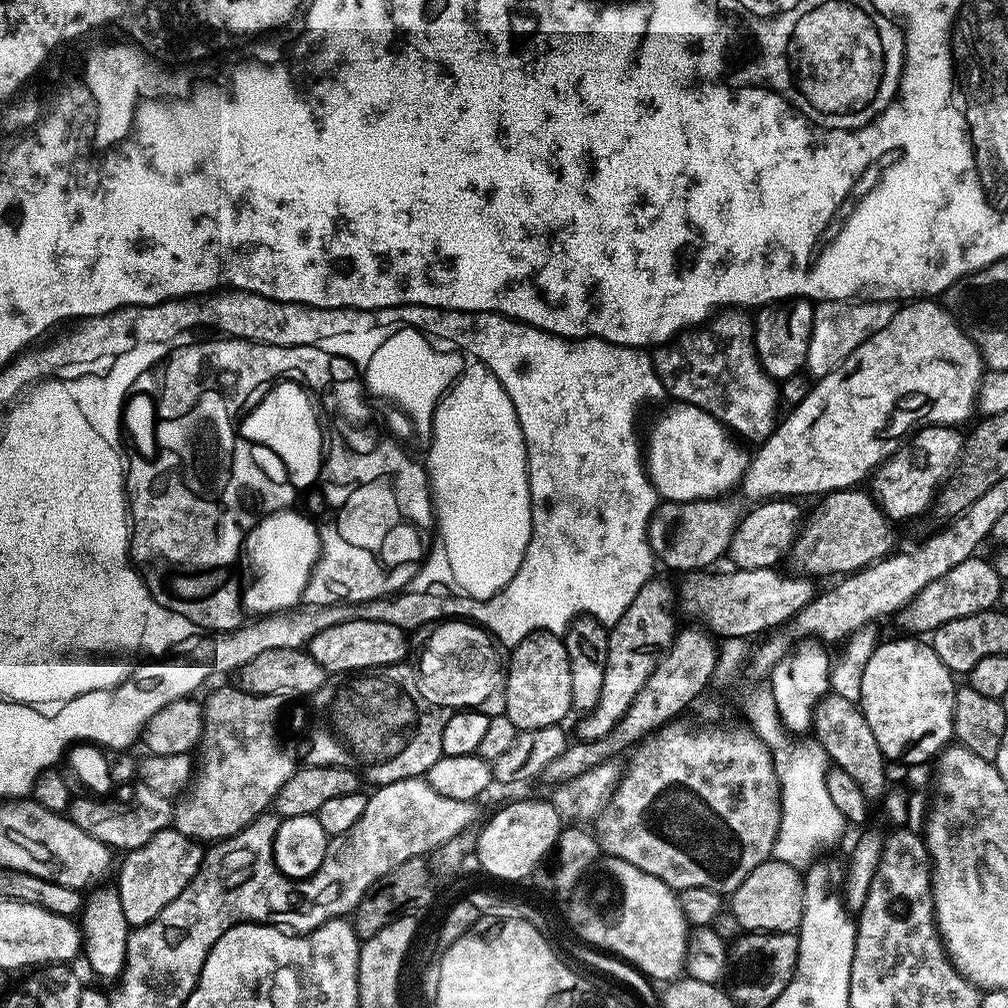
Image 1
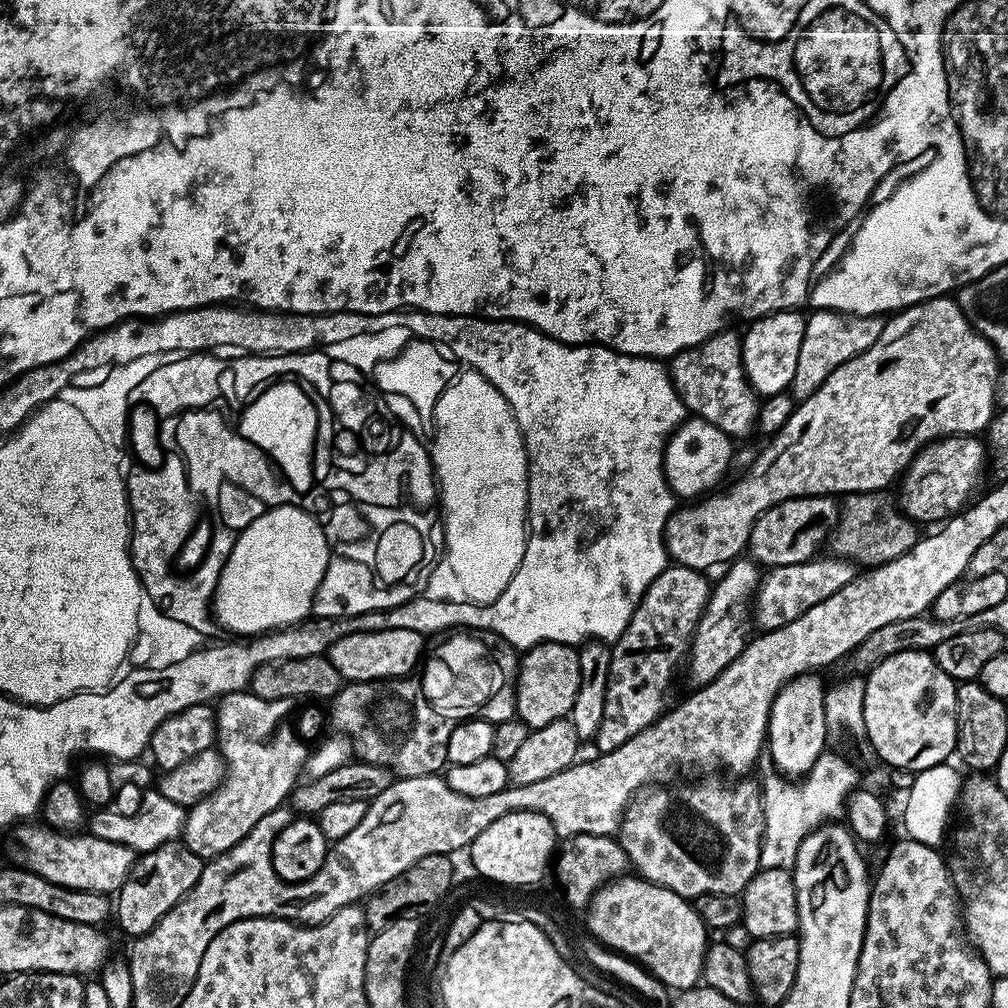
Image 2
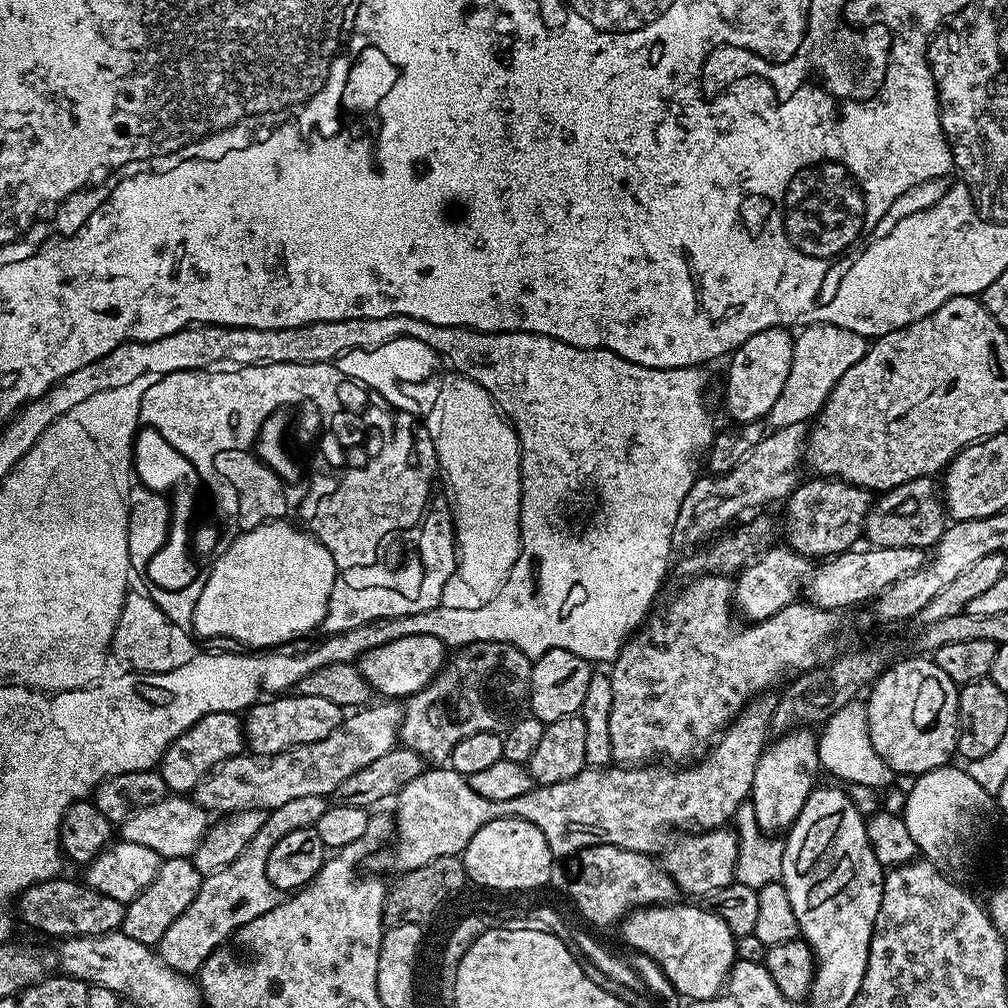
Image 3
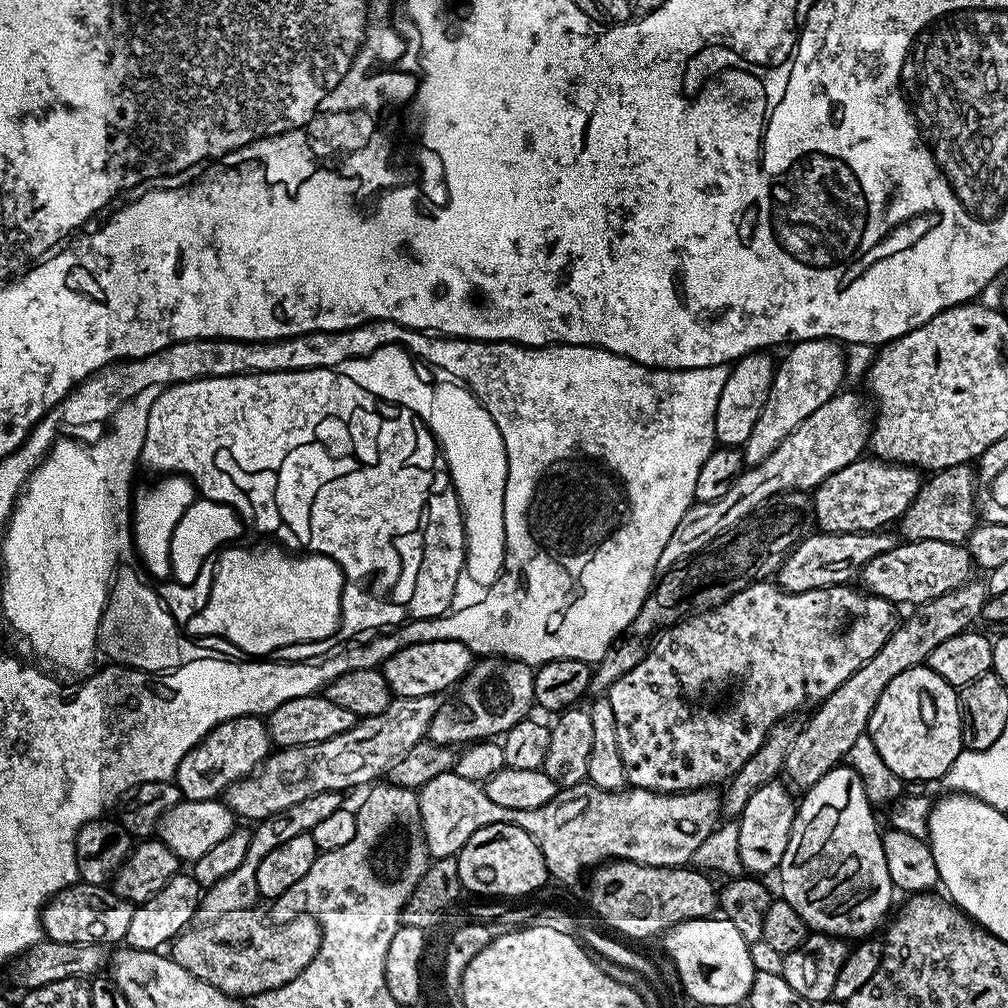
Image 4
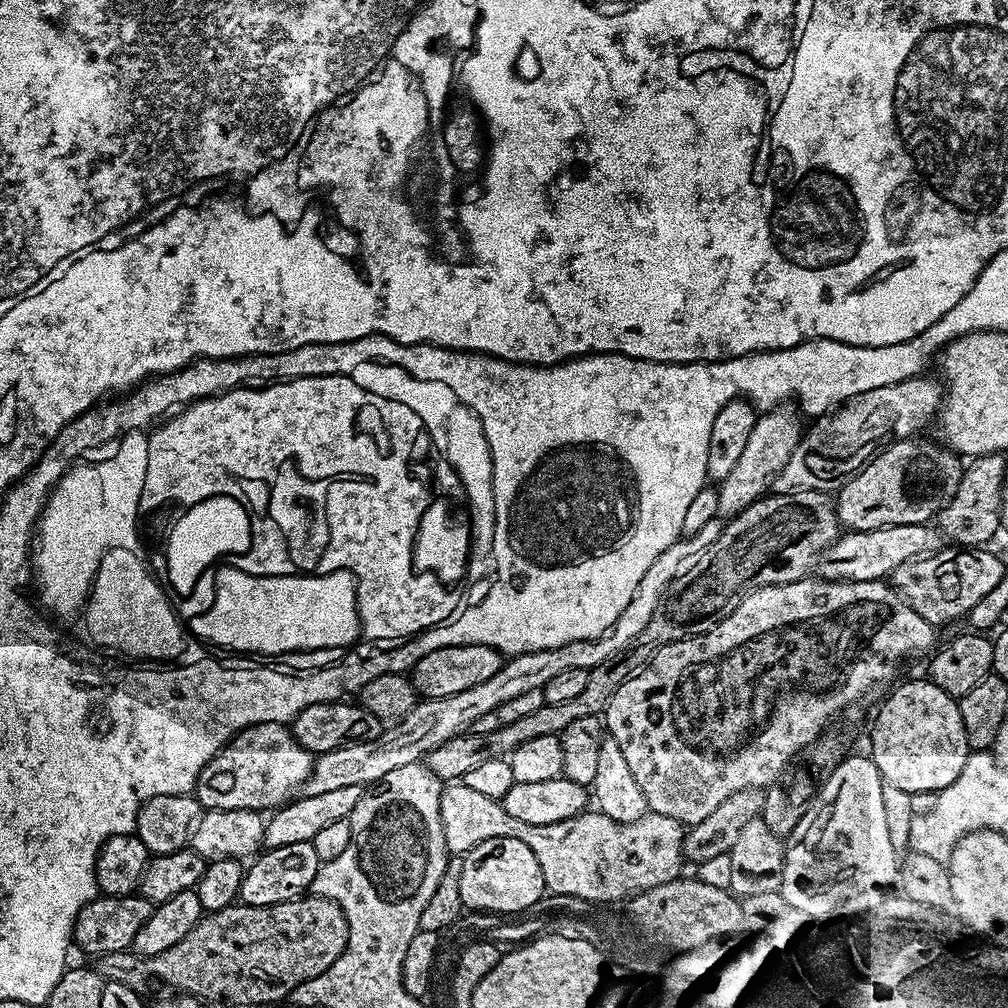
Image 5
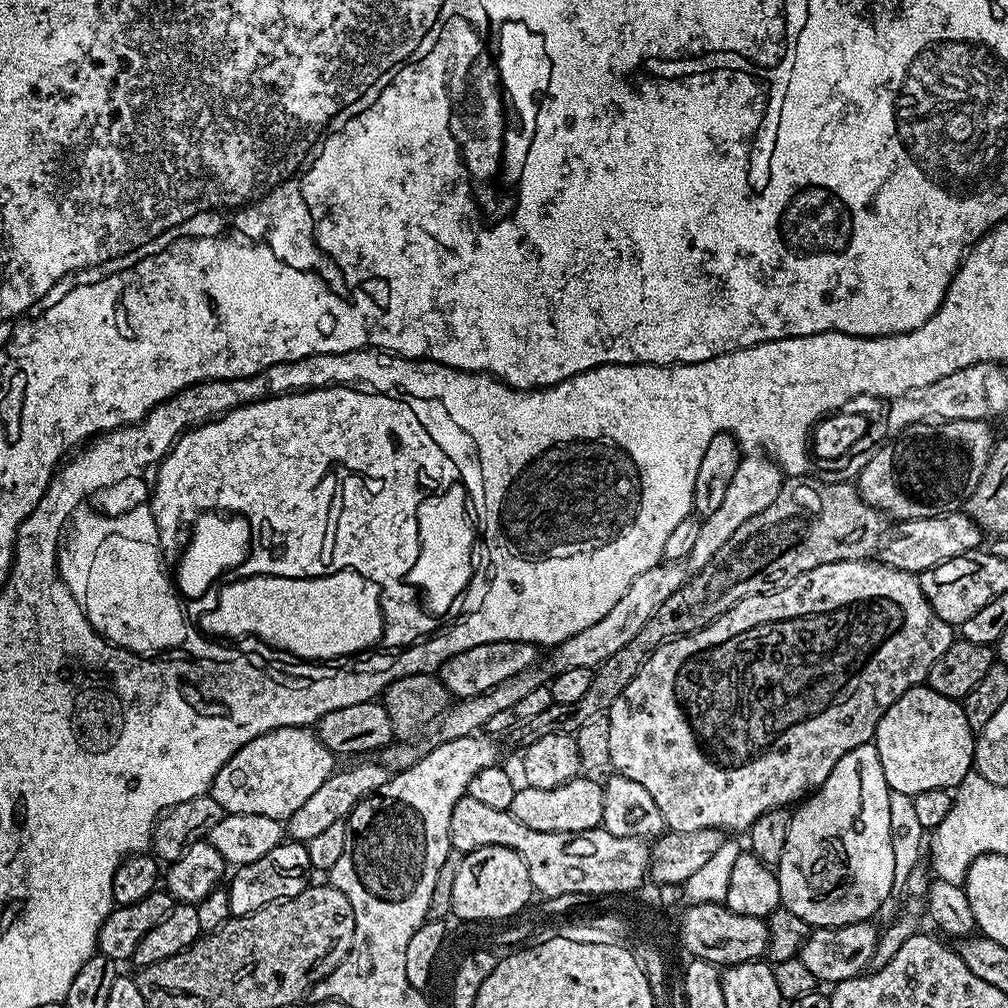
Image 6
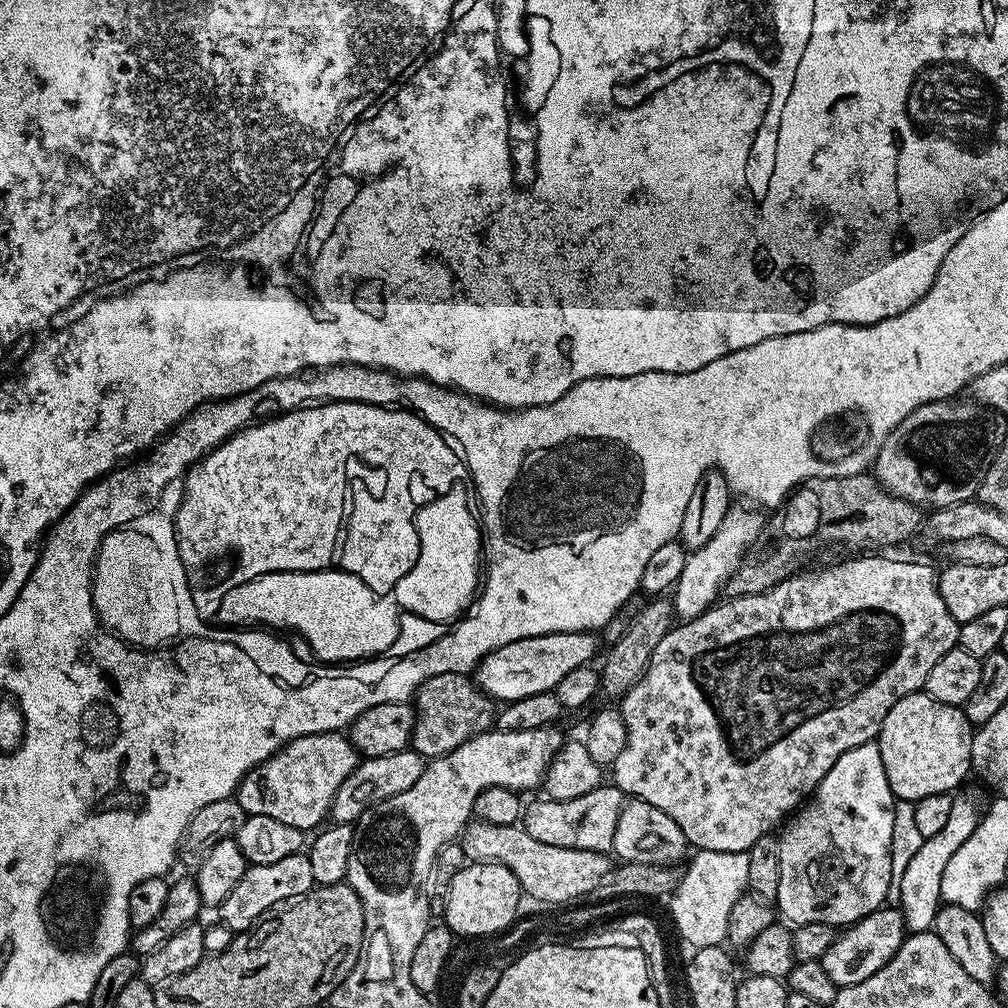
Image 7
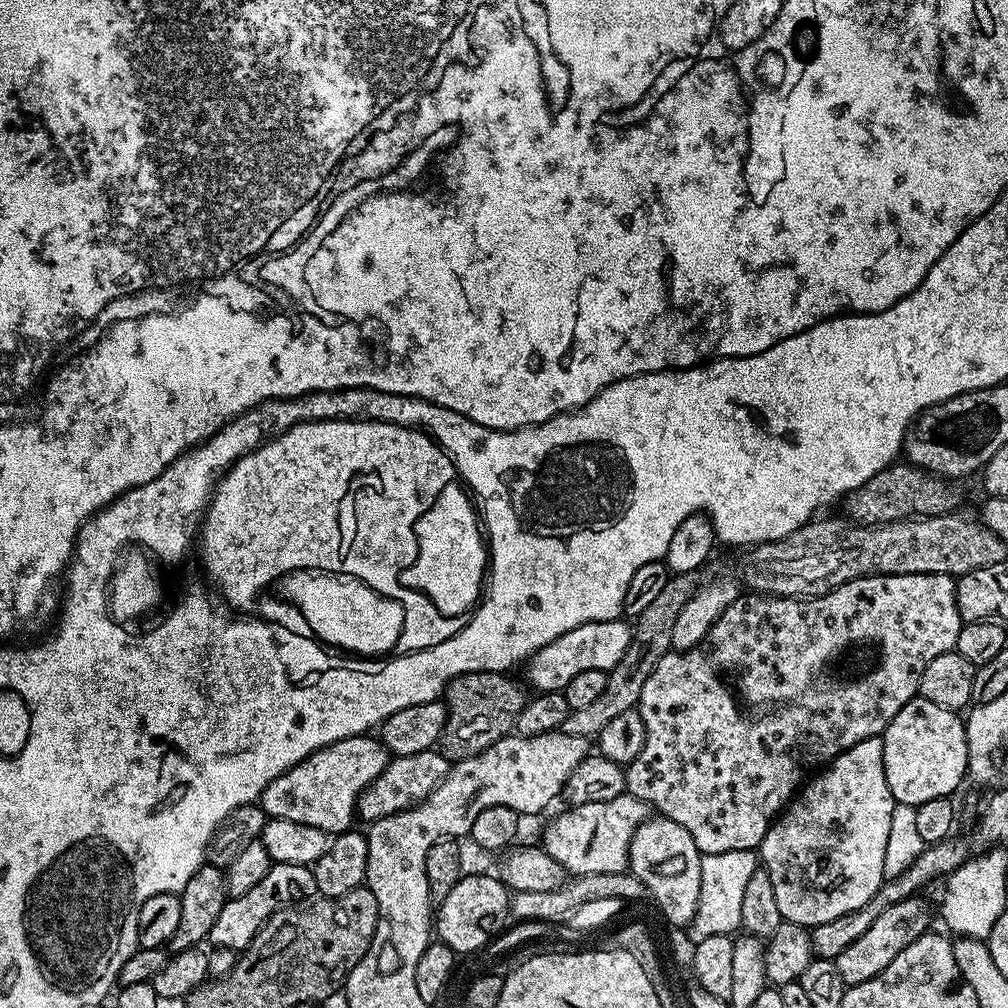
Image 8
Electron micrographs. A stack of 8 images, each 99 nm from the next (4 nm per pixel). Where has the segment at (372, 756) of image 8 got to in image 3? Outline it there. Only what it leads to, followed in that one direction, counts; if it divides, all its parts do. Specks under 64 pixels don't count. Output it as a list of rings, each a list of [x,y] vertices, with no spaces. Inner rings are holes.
[[[211,712],[198,718],[192,726],[174,738],[160,759],[158,771],[166,782],[169,793],[188,794],[224,760],[241,755],[245,751],[244,726],[241,717],[234,712]]]

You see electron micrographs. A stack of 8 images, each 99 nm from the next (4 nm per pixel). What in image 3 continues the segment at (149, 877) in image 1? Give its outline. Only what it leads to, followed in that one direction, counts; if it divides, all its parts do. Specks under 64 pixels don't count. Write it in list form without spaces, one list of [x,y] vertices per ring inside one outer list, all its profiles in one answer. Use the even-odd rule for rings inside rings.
[[[179,856],[164,860],[160,865],[158,874],[154,874],[154,882],[128,903],[124,910],[124,923],[122,930],[134,942],[142,942],[149,946],[159,945],[162,934],[170,930],[170,926],[194,902],[200,889],[201,875],[193,866],[191,859]]]

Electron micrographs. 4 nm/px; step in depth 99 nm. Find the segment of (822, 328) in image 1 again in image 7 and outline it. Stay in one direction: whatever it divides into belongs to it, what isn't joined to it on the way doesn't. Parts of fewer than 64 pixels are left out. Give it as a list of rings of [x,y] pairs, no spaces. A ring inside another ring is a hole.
[[[729,507],[726,518],[722,518],[722,526],[718,526],[714,538],[710,538],[706,546],[693,548],[688,552],[686,566],[682,566],[682,574],[670,596],[675,615],[681,621],[698,618],[706,609],[717,603],[719,596],[716,595],[719,594],[720,588],[722,592],[728,579],[739,570],[752,545],[760,539],[760,530],[764,526],[765,517],[751,507],[748,507],[749,509],[736,507]]]

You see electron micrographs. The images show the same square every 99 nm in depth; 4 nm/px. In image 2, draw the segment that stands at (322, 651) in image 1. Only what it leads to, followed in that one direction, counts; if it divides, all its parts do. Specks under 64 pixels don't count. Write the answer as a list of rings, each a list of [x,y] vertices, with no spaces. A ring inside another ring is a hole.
[[[382,630],[381,632],[355,632],[338,638],[326,655],[345,682],[358,680],[398,680],[408,678],[421,663],[425,633],[414,630]]]

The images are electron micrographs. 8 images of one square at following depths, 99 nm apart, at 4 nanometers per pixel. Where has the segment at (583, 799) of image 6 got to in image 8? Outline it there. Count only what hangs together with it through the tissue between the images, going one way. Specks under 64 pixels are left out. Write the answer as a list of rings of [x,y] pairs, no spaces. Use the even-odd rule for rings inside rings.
[[[627,794],[618,798],[609,798],[607,802],[586,802],[586,806],[569,807],[568,812],[556,816],[548,824],[544,832],[542,847],[550,854],[550,858],[557,860],[573,877],[589,876],[590,874],[618,874],[628,868],[628,851],[630,842],[642,826],[644,820],[649,819],[650,805],[645,800],[639,800]]]

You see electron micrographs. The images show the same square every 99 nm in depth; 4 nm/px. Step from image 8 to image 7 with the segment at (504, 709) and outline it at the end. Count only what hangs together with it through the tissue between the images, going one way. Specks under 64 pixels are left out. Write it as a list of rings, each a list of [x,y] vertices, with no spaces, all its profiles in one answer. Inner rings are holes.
[[[462,672],[438,674],[416,689],[414,697],[416,725],[412,731],[411,747],[425,758],[435,758],[458,750],[471,736],[479,736],[493,727],[498,712],[494,701],[480,689],[471,675]]]

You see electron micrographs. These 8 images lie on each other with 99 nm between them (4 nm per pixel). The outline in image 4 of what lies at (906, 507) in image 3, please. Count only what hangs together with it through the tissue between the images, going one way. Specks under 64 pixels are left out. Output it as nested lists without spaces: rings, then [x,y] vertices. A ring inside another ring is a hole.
[[[971,463],[959,464],[953,468],[939,469],[921,485],[920,493],[914,498],[906,514],[898,521],[899,535],[905,541],[929,540],[930,542],[950,542],[963,545],[978,523],[978,509],[976,506],[976,474],[977,469]]]

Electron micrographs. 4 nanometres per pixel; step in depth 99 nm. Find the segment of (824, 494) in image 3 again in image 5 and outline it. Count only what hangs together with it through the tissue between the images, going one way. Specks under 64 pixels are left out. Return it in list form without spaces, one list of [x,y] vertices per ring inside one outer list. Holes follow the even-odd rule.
[[[897,439],[861,472],[853,471],[841,483],[834,503],[836,516],[845,529],[861,532],[882,526],[926,524],[955,496],[965,470],[961,457],[935,439],[918,439]]]

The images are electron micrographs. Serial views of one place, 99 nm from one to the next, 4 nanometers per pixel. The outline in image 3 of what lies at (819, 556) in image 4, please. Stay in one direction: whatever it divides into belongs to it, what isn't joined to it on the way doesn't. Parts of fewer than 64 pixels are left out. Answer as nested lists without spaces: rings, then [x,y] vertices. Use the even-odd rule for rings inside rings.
[[[787,546],[769,547],[761,551],[754,560],[748,561],[739,569],[734,580],[734,608],[745,616],[745,621],[759,622],[778,614],[787,604],[797,599],[796,594],[805,587],[810,575],[810,560],[807,556],[799,556],[793,548]]]

